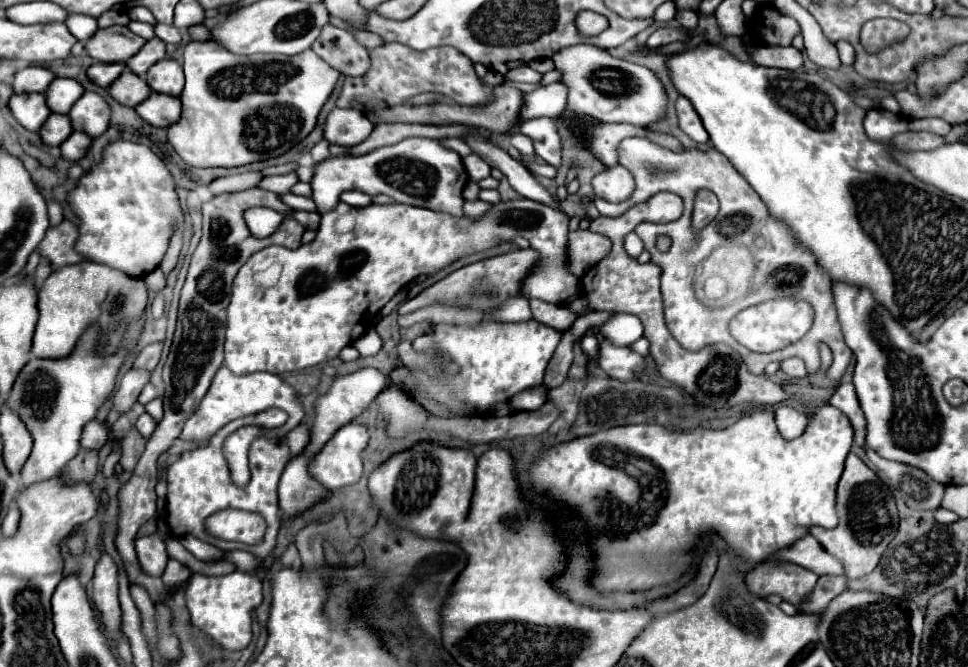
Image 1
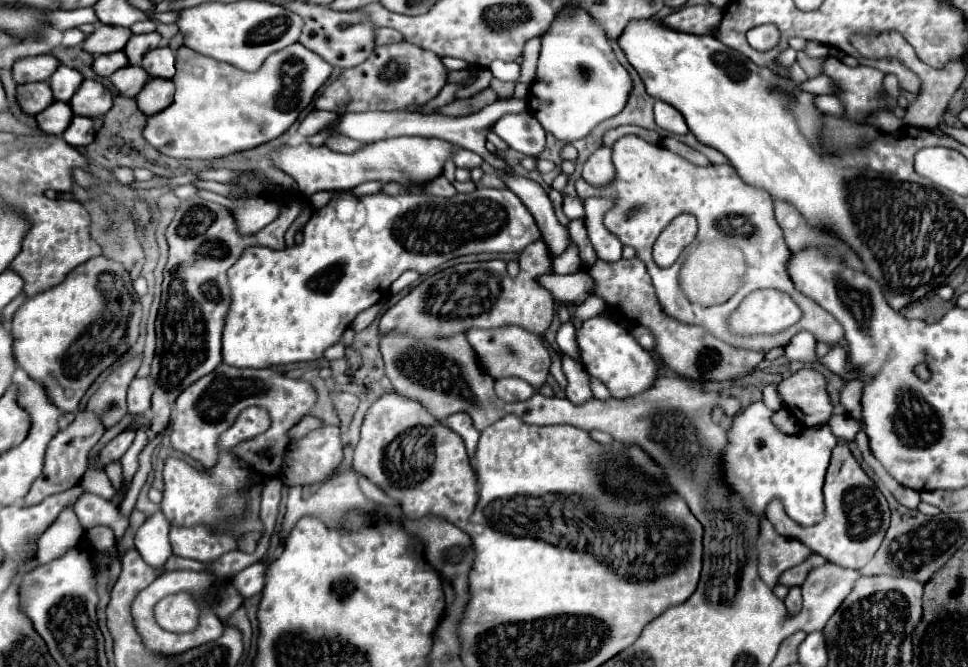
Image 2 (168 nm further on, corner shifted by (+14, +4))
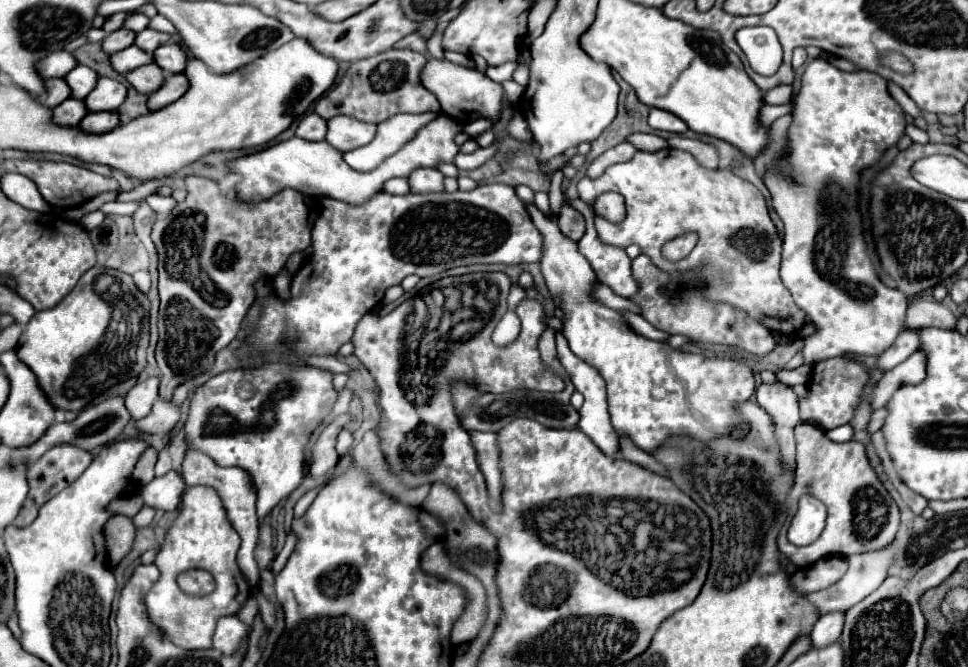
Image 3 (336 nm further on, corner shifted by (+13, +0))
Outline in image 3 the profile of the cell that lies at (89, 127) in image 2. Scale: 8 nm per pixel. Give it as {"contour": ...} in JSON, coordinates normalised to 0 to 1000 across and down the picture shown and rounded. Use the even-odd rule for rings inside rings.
{"contour":[[[103,166],[103,169],[91,169],[85,184],[83,193],[91,196],[91,199],[110,199],[118,190],[124,187],[124,172],[122,169],[112,169],[112,166]]]}

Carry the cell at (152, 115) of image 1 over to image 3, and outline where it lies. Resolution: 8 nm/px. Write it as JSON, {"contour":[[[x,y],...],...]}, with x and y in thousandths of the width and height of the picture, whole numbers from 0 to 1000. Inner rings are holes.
{"contour":[[[190,109],[176,112],[176,115],[169,121],[169,127],[167,127],[159,142],[155,142],[155,148],[153,148],[155,166],[167,163],[167,160],[180,154],[184,145],[188,145],[188,142],[192,139],[194,130],[196,130],[196,124],[194,124],[194,118],[192,118]]]}

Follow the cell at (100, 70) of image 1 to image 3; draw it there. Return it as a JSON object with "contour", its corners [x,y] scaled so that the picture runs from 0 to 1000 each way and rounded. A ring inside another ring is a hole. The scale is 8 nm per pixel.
{"contour":[[[134,67],[132,73],[116,82],[116,100],[122,109],[132,109],[132,106],[136,106],[140,100],[151,97],[151,94],[157,94],[157,82],[155,79],[149,79],[140,67]]]}

